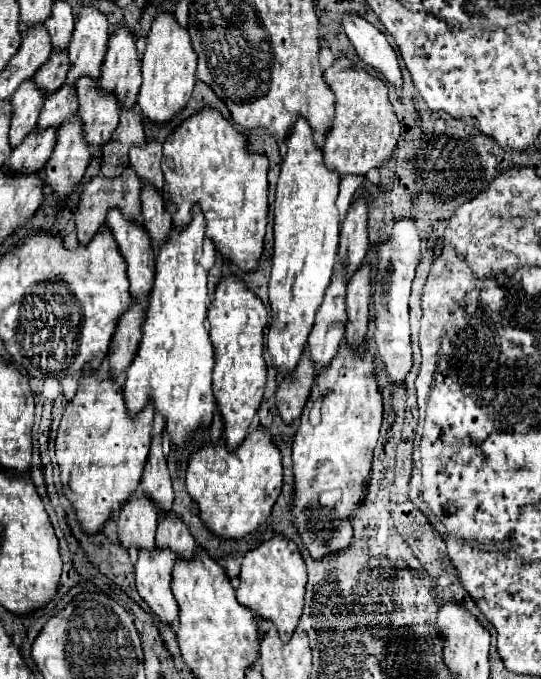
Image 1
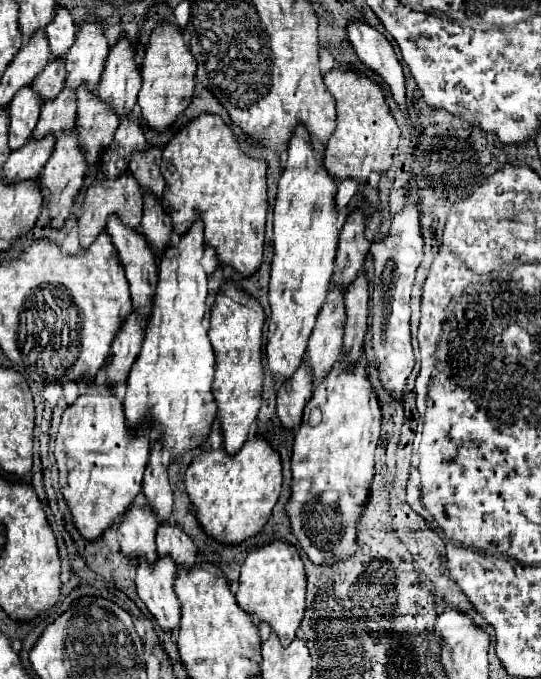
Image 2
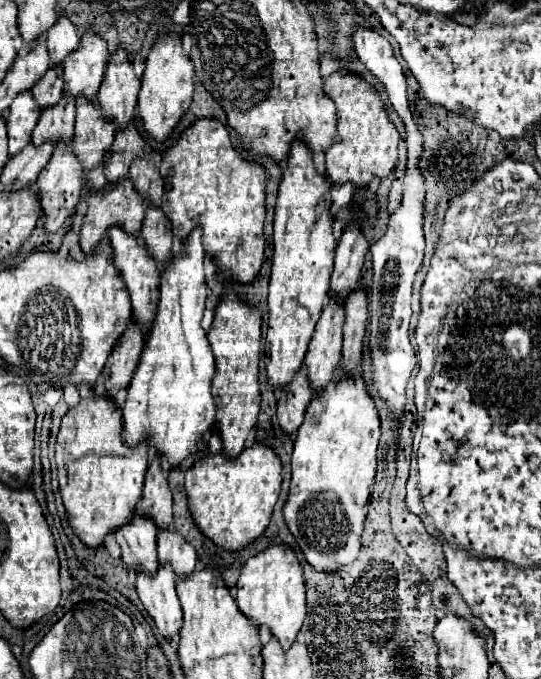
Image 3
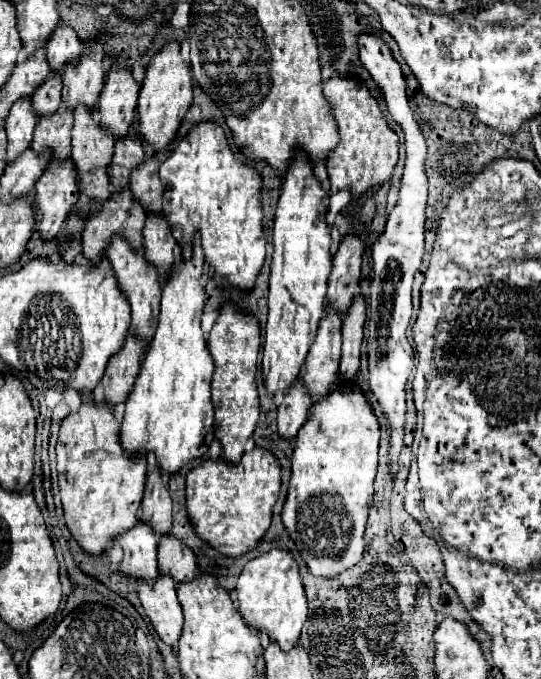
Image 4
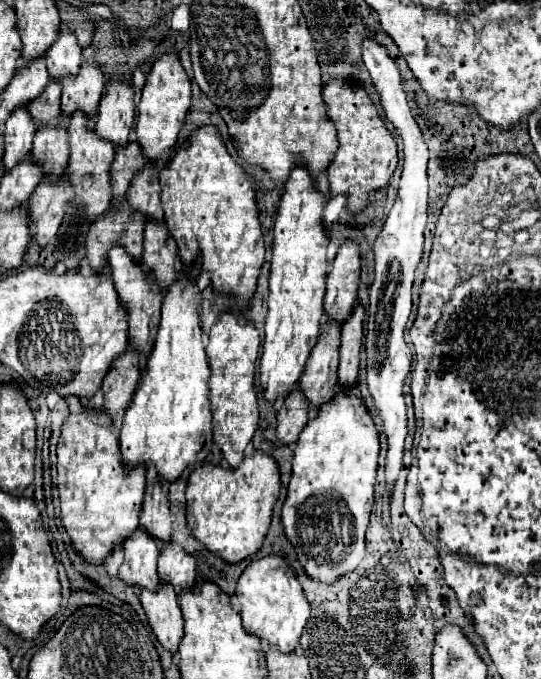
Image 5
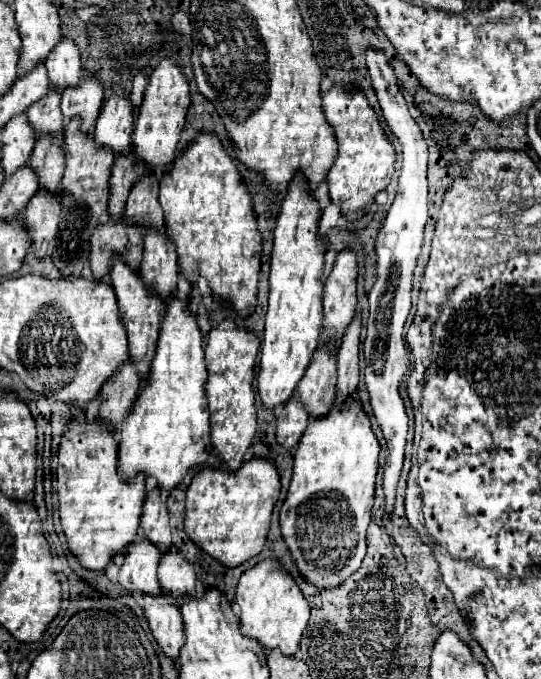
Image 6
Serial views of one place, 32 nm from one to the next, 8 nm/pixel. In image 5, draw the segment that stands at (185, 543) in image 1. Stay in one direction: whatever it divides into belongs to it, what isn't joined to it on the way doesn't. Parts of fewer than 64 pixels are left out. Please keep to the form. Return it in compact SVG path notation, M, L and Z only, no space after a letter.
M162 542L158 558L158 576L174 588L192 586L196 582L196 562L178 542Z

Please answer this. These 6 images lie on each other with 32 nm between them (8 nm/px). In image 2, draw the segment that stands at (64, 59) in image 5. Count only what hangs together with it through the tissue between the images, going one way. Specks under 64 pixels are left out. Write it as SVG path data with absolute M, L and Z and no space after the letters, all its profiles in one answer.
M56 6L54 22L50 22L50 26L46 26L46 34L48 34L52 56L64 56L70 50L70 46L74 44L76 26L74 26L74 20L66 6Z

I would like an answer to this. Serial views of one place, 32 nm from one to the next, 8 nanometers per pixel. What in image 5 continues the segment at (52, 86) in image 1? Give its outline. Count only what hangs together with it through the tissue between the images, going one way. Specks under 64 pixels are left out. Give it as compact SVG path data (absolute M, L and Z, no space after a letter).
M50 80L46 84L46 90L38 98L34 98L34 102L30 102L28 110L36 122L50 122L50 124L58 122L60 90L62 90L62 84L58 80Z

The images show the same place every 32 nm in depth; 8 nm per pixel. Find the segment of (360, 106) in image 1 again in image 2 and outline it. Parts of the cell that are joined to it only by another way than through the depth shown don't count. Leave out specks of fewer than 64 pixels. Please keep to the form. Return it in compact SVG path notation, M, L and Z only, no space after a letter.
M338 66L330 70L324 76L324 84L336 98L336 130L324 148L326 170L334 174L338 182L342 182L344 178L368 180L368 174L372 170L388 170L394 150L398 146L400 128L386 102L384 88L366 74L348 66Z

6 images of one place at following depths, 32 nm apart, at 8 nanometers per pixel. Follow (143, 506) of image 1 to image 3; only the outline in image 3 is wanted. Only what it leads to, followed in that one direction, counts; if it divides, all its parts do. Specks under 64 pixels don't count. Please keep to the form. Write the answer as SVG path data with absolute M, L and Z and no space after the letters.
M134 512L134 518L128 526L118 528L116 540L122 548L122 560L128 568L154 572L158 568L156 558L156 532L150 518L142 518L142 514Z

